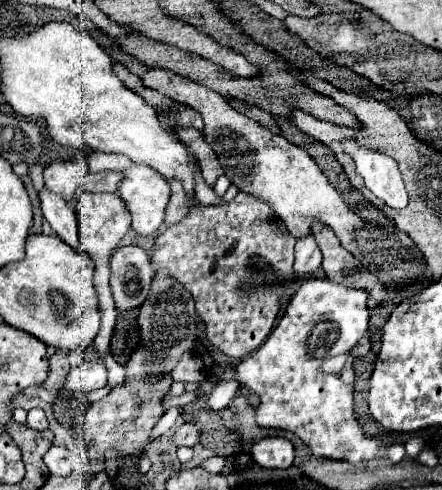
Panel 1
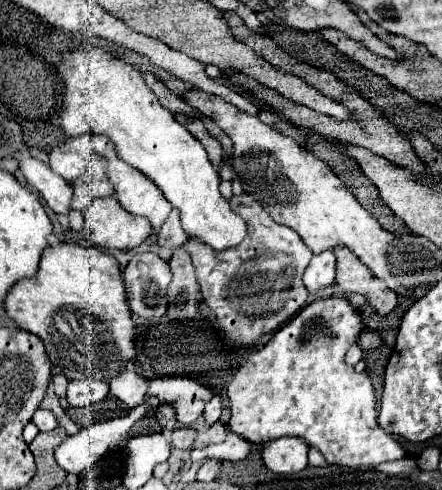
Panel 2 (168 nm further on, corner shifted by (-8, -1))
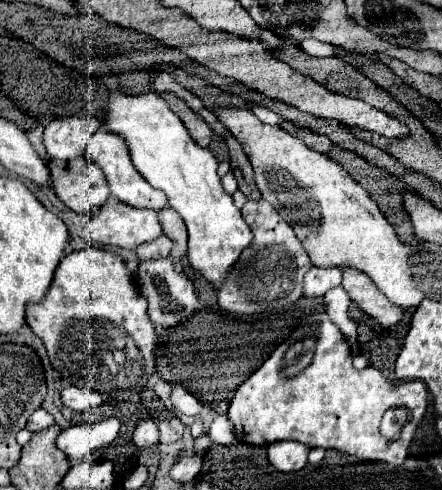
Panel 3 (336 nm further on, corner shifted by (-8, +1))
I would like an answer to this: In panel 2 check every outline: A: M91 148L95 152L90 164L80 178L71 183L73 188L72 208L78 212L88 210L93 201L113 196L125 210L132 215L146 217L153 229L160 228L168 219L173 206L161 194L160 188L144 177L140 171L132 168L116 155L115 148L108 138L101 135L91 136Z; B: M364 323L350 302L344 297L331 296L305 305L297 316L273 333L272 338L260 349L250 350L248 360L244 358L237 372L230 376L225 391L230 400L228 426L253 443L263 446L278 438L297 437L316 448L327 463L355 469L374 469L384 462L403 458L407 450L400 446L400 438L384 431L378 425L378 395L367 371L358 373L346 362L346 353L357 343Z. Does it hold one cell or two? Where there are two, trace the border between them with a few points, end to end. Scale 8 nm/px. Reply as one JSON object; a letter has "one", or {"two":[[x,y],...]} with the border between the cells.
{"A":{"two":[[95,155],[97,154],[105,162],[104,172],[112,185],[113,195]]},"B":"one"}

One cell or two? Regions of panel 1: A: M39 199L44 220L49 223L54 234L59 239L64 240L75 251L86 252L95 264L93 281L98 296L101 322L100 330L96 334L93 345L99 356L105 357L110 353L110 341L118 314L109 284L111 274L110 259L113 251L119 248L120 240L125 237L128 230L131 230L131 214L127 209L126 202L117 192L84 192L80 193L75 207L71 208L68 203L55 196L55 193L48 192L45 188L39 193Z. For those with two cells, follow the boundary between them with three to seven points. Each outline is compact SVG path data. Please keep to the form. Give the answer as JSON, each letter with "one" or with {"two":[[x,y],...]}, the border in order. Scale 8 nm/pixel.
{"A":{"two":[[74,208],[80,244],[85,251]]}}

